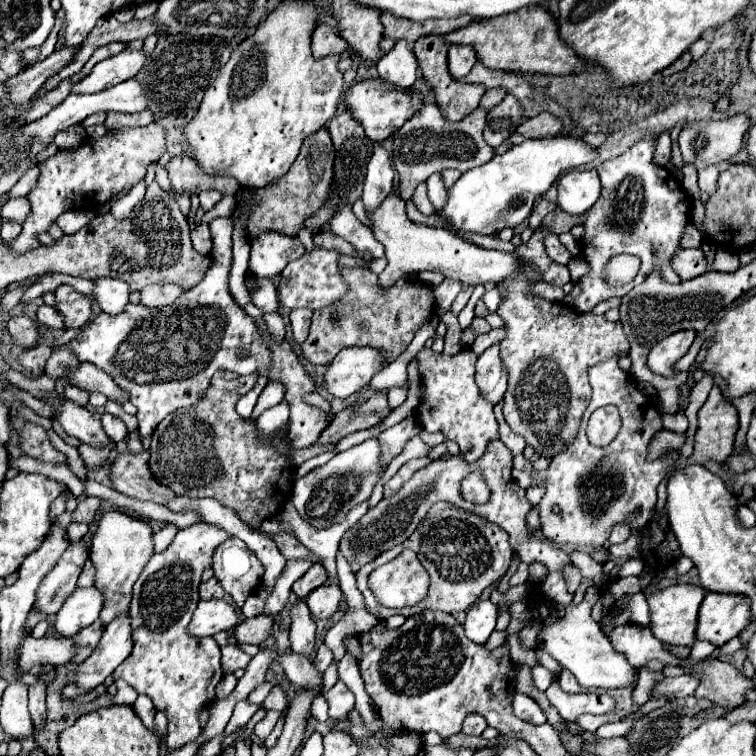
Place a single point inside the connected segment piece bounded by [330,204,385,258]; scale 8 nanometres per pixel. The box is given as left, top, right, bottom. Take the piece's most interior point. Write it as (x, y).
(346, 225)

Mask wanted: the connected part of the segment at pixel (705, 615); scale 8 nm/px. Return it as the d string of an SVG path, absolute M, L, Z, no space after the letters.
M708 592L700 604L696 640L706 640L714 646L722 646L724 642L738 636L748 626L748 600L740 600L740 596L716 596Z

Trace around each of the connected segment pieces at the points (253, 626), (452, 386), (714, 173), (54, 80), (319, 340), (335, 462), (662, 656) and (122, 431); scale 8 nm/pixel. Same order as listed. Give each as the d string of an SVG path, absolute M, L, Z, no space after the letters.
M256 616L248 618L236 626L236 640L240 644L262 644L270 638L274 630L274 620L270 616Z
M422 348L414 360L418 360L418 374L424 386L424 396L416 408L420 426L426 432L442 432L446 438L454 440L468 462L478 460L484 454L488 440L498 438L498 422L494 406L480 396L474 382L476 354L465 348L458 356L442 356L434 354L430 348Z
M708 166L708 168L700 168L698 170L698 186L702 192L712 194L712 188L716 184L716 178L720 174L720 166Z
M106 16L106 18L100 18L98 24L92 28L92 32L86 36L86 40L78 46L74 58L56 74L52 74L44 86L40 88L38 96L54 90L62 80L66 80L68 76L76 74L82 70L82 66L88 62L88 58L92 56L92 52L104 44L110 44L110 42L130 42L130 40L144 40L146 36L150 34L156 34L156 28L152 28L152 18L144 18L140 22L132 20L128 24L120 24L116 22L114 16Z
M344 268L344 280L350 284L344 300L340 300L340 304L332 304L328 308L320 308L320 312L314 312L310 334L302 344L304 358L312 364L330 364L342 348L370 346L386 354L384 360L388 364L394 362L408 348L416 330L432 316L432 288L400 278L390 290L380 290L376 284L378 276L368 268Z
M370 438L346 452L336 454L330 462L314 468L304 478L300 478L294 484L292 502L302 520L306 520L316 528L328 528L340 522L350 512L350 508L368 500L374 484L378 482L378 468L380 468L378 458L380 458L380 444L376 438Z
M634 623L624 624L610 632L608 640L612 640L614 650L624 654L634 668L641 668L653 659L664 665L678 665L678 658L662 647L662 643L654 637L649 627Z
M104 414L104 416L102 416L102 424L104 424L106 434L108 434L114 442L122 442L122 440L128 436L126 424L124 424L120 418L114 418L112 414Z

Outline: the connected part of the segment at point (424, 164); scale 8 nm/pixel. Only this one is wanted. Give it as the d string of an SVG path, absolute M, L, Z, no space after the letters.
M434 102L424 104L396 134L394 134L394 152L392 164L400 174L400 198L408 200L418 186L418 178L428 178L434 172L456 168L466 172L468 168L476 168L486 164L494 158L494 148L490 148L484 138L482 130L486 126L486 112L482 108L468 114L464 120L452 124L440 116L440 108Z

